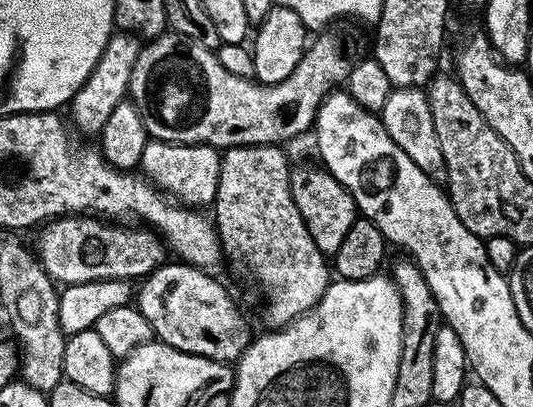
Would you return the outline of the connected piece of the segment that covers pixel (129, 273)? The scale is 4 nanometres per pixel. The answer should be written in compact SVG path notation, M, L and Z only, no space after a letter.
M61 216L41 225L38 230L40 235L36 238L36 250L34 246L34 254L40 257L37 258L38 265L47 272L53 283L60 282L64 286L81 286L88 281L143 280L165 265L166 243L157 231L140 224L111 226L108 222L111 221L100 216Z

